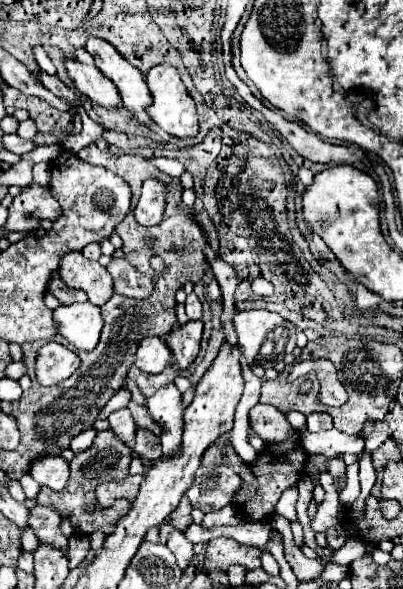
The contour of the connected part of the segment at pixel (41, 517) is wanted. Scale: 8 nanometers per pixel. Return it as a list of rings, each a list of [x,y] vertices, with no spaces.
[[[35,505],[29,515],[29,527],[35,531],[39,543],[49,545],[67,555],[69,539],[61,533],[59,521],[61,521],[61,517],[57,515],[57,511],[53,511],[53,507],[45,507],[45,505]]]

